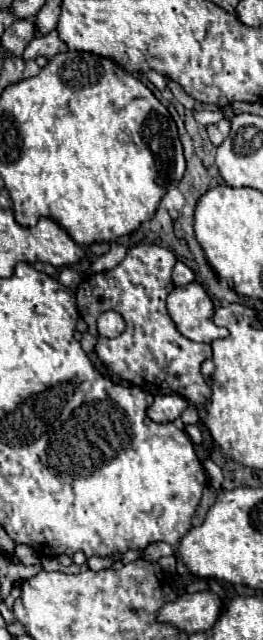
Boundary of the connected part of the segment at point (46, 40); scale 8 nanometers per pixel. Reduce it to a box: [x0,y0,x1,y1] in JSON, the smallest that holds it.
[23,30,67,60]

